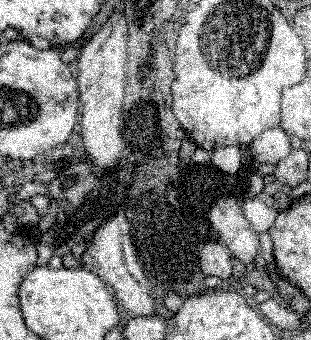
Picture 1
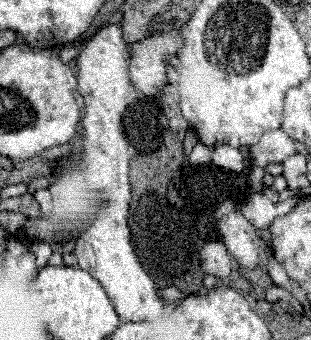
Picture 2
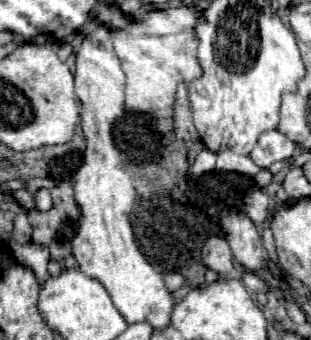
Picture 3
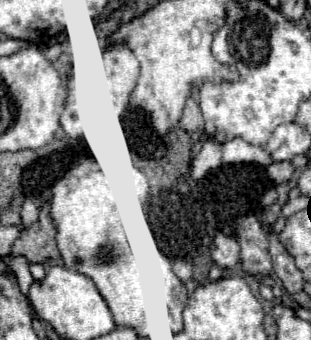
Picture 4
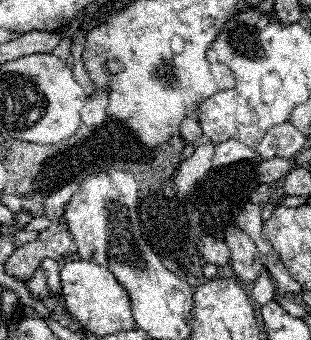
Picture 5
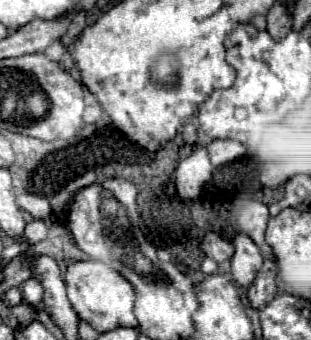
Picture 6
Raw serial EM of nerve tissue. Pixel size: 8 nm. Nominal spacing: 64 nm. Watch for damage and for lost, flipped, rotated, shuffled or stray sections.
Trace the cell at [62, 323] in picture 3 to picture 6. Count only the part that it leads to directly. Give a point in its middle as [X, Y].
[100, 295]

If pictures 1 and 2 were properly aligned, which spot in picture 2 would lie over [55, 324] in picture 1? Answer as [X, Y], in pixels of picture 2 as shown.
[56, 326]

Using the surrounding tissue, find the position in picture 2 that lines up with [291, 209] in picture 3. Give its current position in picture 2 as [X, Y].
[294, 211]

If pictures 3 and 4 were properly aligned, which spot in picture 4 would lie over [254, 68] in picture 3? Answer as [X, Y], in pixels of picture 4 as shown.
[267, 67]

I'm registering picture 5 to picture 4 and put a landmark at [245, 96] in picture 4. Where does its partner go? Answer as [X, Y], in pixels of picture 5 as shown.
[240, 98]

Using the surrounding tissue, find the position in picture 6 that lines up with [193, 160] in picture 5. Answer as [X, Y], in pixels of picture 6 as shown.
[192, 158]

